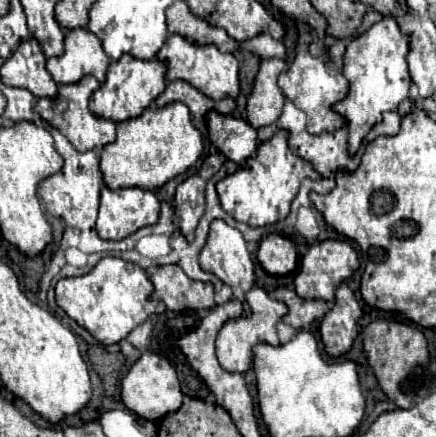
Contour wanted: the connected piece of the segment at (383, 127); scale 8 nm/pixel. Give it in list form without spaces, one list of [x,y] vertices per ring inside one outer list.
[[[396,111],[385,112],[383,120],[377,123],[366,136],[366,143],[369,143],[379,137],[379,135],[385,135],[385,137],[391,137],[399,131],[399,123],[401,123],[401,115]]]

